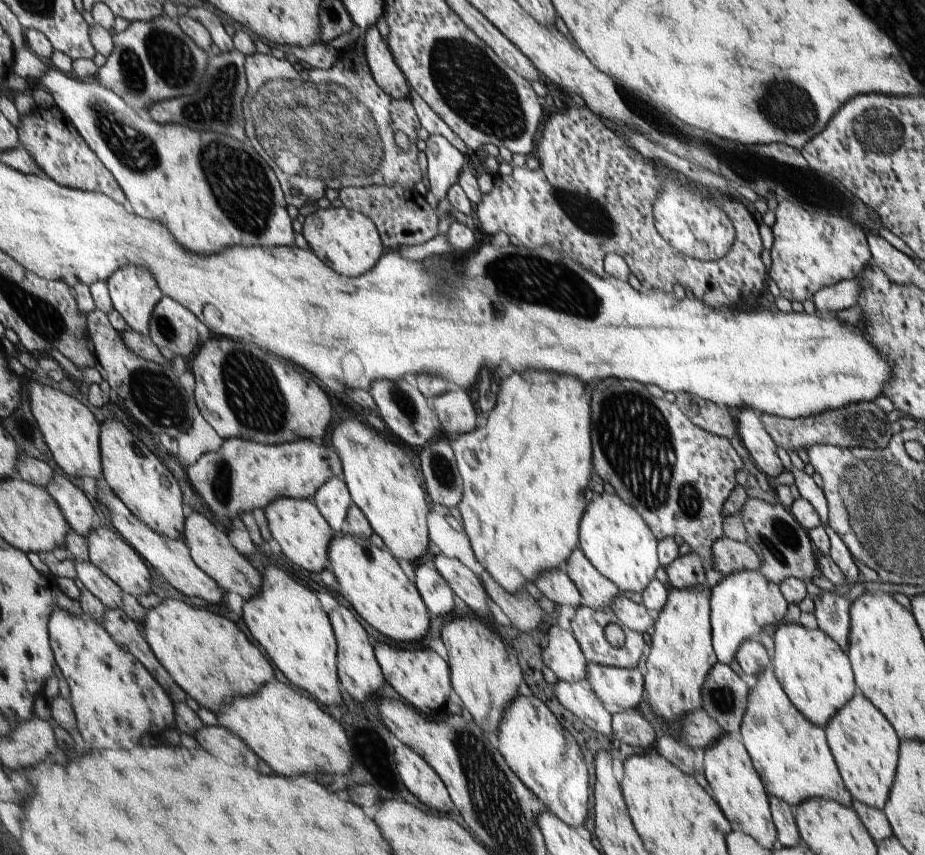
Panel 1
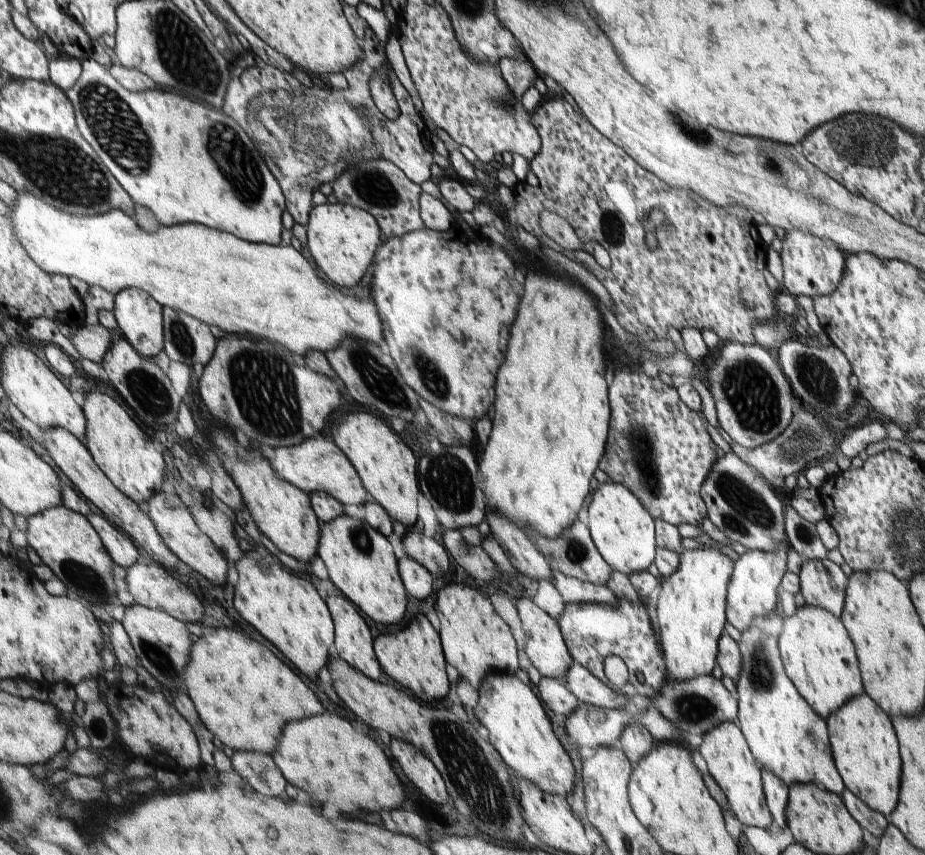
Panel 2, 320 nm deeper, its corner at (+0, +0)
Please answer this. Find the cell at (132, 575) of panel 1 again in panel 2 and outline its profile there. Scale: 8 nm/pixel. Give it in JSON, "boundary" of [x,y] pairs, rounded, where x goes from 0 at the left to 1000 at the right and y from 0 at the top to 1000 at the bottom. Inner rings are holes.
{"boundary":[[[144,660],[136,665],[135,681],[138,684],[138,690],[143,695],[145,702],[149,708],[161,712],[171,712],[179,715],[183,719],[195,725],[195,727],[211,727],[221,733],[218,725],[221,725],[221,709],[216,706],[216,702],[210,697],[210,692],[192,681],[190,676],[186,676],[175,661],[168,660]]]}

